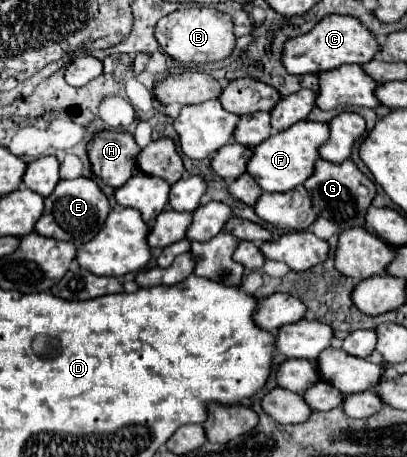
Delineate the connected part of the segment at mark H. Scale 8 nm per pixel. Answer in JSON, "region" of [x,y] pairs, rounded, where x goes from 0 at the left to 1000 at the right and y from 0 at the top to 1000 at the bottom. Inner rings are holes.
{"region":[[[241,287],[216,309],[211,335],[226,379],[290,414],[319,392],[344,322],[310,287]]]}

